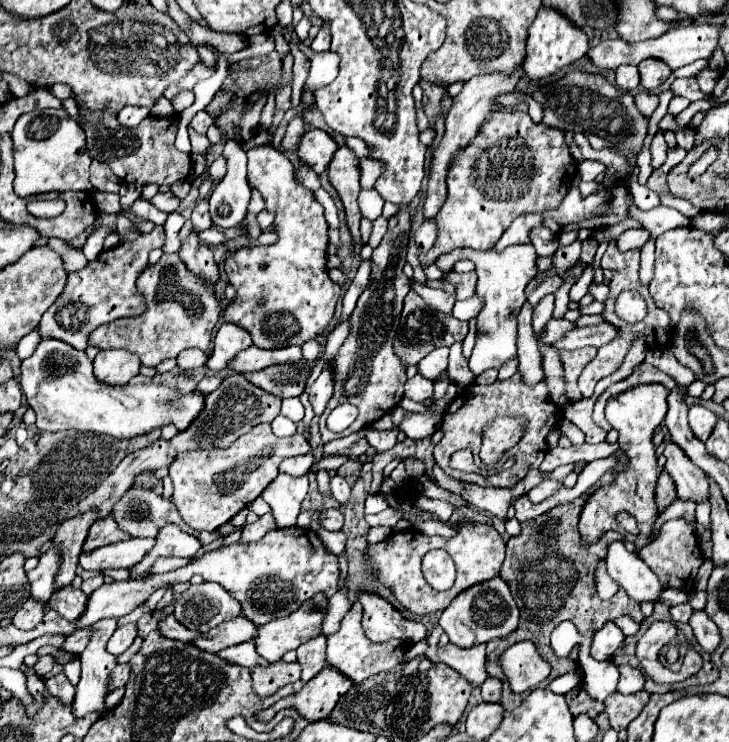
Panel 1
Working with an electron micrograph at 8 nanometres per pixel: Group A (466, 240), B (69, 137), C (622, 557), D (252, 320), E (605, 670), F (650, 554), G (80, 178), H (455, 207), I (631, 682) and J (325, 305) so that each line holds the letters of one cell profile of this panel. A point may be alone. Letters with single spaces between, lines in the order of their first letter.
A H
B G
C
D J
E
F
I

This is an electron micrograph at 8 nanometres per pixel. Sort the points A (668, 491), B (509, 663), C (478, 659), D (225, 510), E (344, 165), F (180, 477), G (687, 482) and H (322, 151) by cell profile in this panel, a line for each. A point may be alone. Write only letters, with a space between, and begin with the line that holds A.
A
B
C
D F
E
G
H

